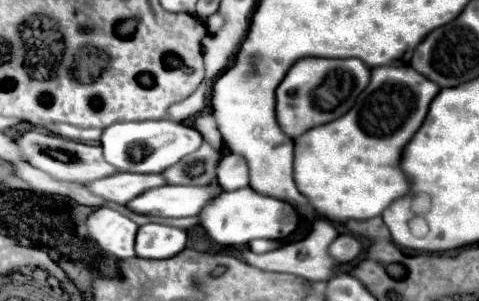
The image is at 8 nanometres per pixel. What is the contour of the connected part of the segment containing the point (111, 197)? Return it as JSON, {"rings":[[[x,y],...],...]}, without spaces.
{"rings":[[[112,174],[108,178],[100,178],[98,182],[88,182],[82,186],[108,202],[124,204],[134,196],[142,194],[144,190],[154,186],[164,186],[164,184],[166,182],[162,174]]]}

